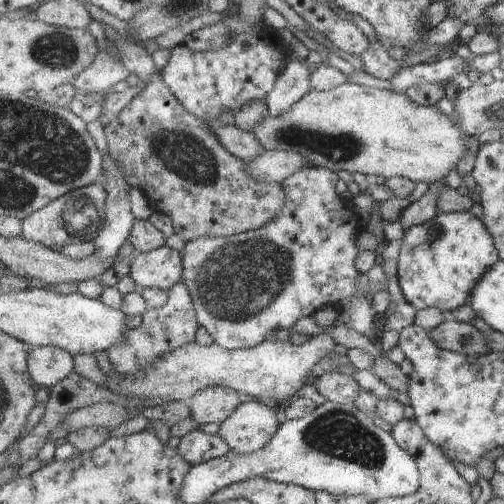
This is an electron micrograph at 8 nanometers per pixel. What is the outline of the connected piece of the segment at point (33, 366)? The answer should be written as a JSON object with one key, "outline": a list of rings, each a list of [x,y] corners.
{"outline":[[[53,345],[34,347],[28,360],[30,375],[41,387],[51,388],[75,372],[74,354]]]}

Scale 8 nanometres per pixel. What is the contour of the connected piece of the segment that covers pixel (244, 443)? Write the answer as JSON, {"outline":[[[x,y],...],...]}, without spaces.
{"outline":[[[246,402],[219,426],[217,434],[238,453],[249,454],[265,448],[279,430],[277,410],[261,404]]]}

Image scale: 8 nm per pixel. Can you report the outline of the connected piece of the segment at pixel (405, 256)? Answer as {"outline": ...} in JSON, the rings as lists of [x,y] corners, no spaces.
{"outline":[[[469,211],[439,213],[431,222],[404,231],[398,278],[406,301],[418,311],[437,308],[448,316],[455,308],[471,304],[471,292],[499,260],[494,236],[480,217]]]}

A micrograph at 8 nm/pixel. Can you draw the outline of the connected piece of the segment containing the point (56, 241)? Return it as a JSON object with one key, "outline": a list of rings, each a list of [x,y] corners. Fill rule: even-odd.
{"outline":[[[103,181],[89,188],[74,190],[23,219],[23,238],[50,249],[59,249],[66,244],[77,244],[81,241],[94,241],[106,224],[106,202],[107,189]]]}

